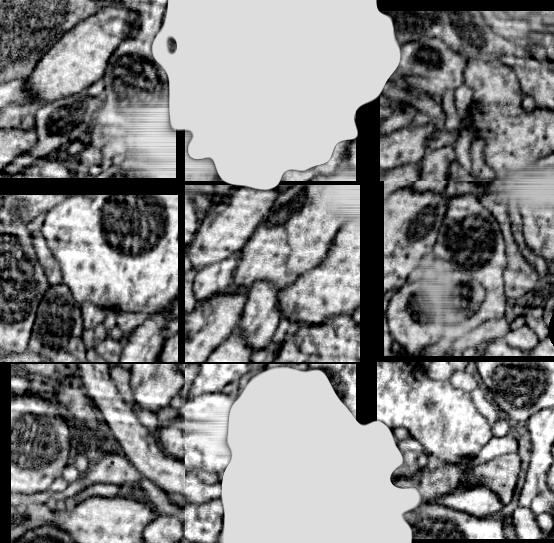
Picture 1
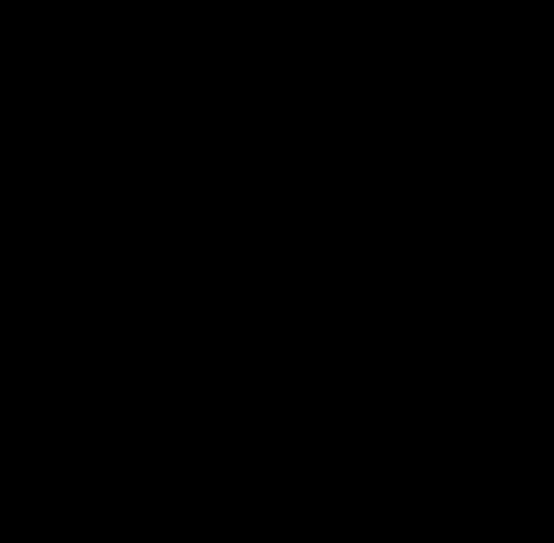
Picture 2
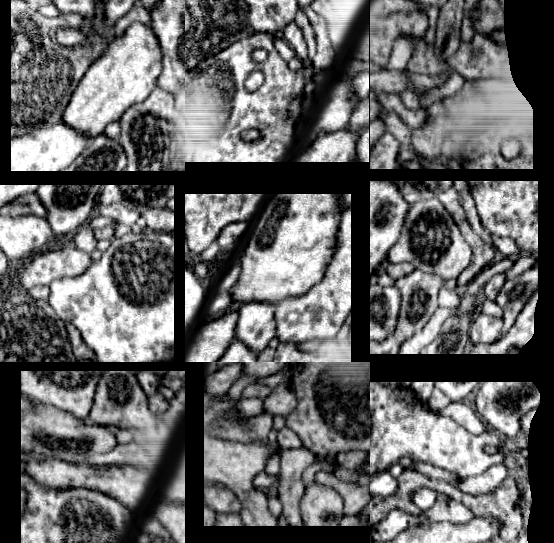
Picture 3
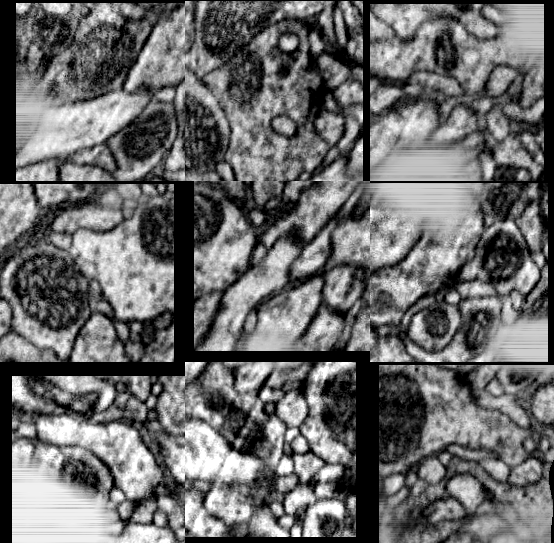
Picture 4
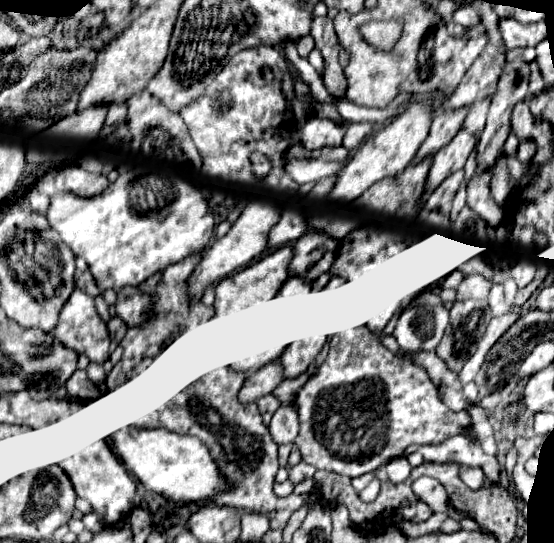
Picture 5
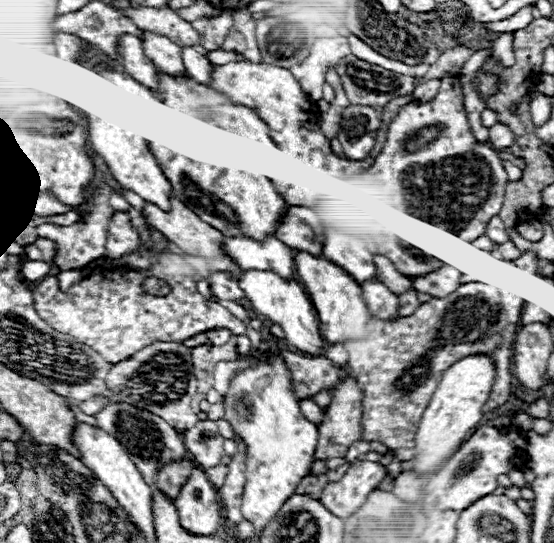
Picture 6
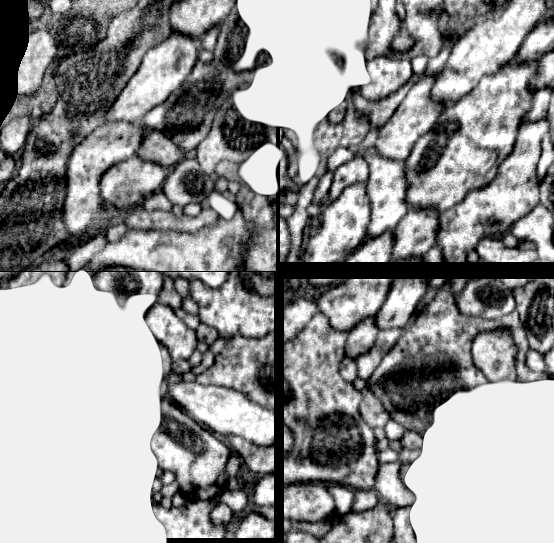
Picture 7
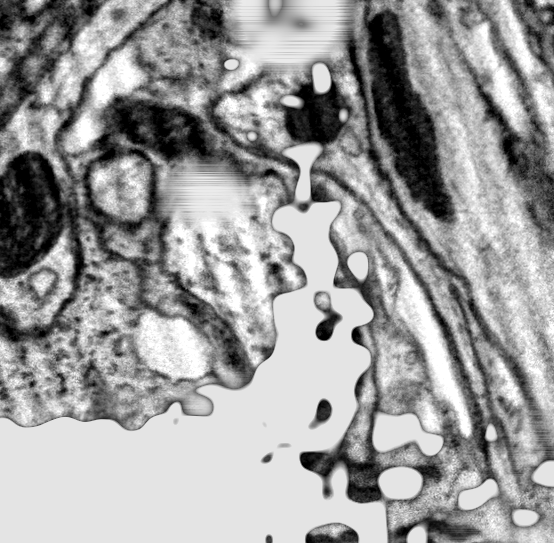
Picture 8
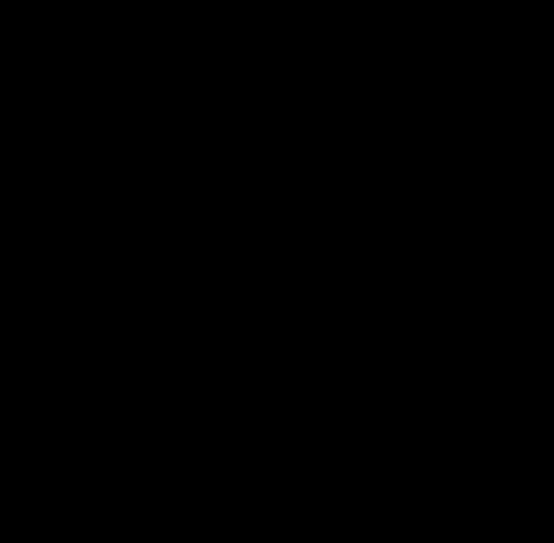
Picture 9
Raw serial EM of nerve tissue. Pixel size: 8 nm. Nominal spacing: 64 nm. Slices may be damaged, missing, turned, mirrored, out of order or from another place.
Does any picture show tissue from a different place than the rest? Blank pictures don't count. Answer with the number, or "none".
8

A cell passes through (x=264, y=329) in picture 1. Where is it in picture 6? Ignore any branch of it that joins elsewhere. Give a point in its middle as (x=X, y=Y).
(x=301, y=228)

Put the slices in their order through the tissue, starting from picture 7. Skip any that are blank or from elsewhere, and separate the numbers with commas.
7, 6, 5, 4, 3, 1

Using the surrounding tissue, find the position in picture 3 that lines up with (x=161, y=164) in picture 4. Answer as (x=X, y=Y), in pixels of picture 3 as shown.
(x=99, y=207)

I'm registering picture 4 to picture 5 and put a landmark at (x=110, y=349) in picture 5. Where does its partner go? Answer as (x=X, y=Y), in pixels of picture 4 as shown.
(x=152, y=380)

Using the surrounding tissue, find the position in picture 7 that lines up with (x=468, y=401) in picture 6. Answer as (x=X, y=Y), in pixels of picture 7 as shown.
(x=248, y=431)

